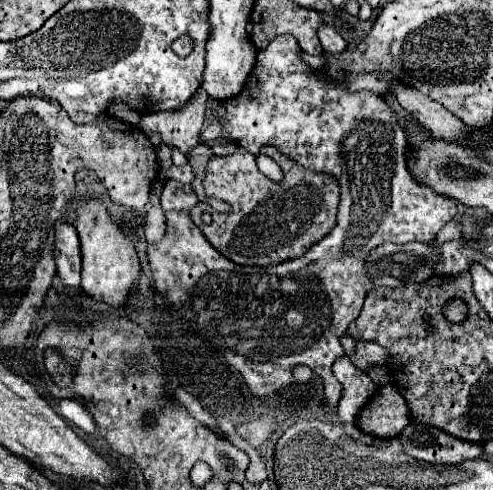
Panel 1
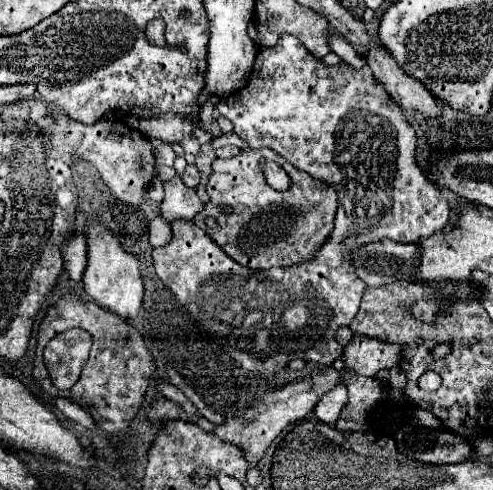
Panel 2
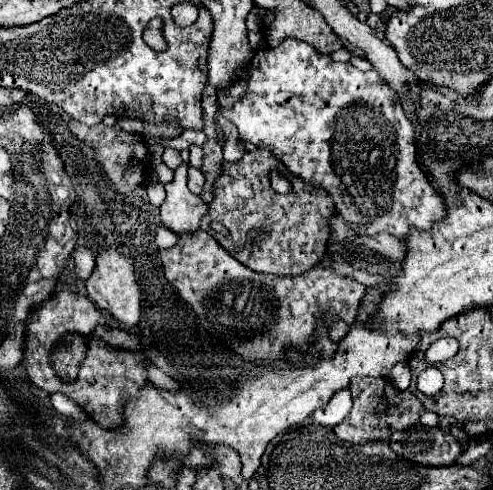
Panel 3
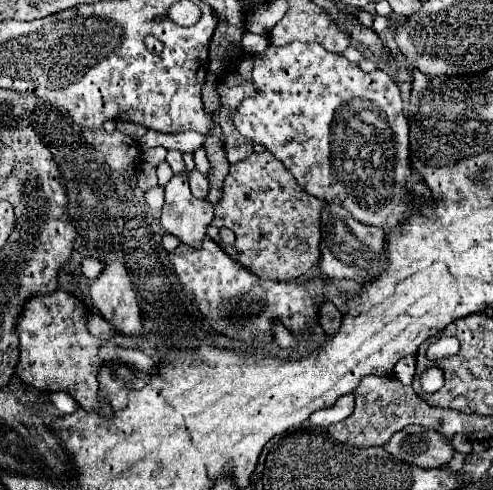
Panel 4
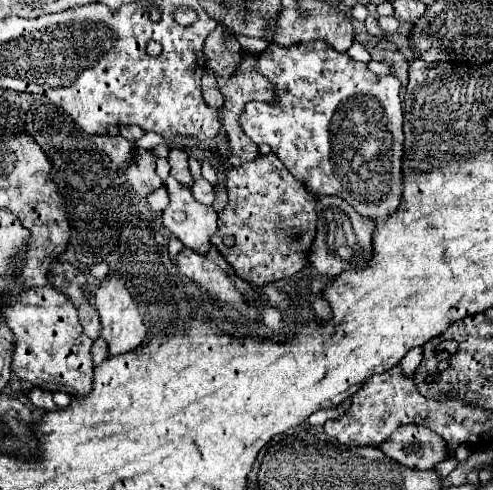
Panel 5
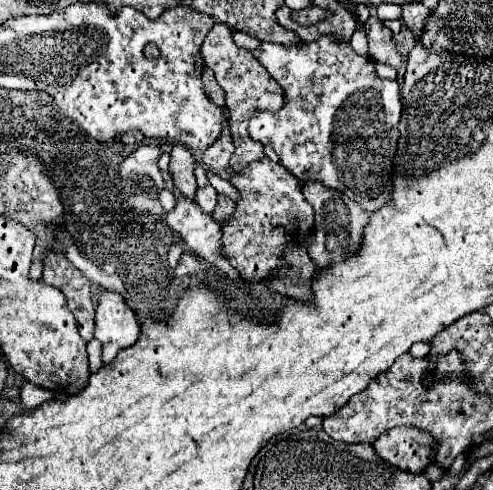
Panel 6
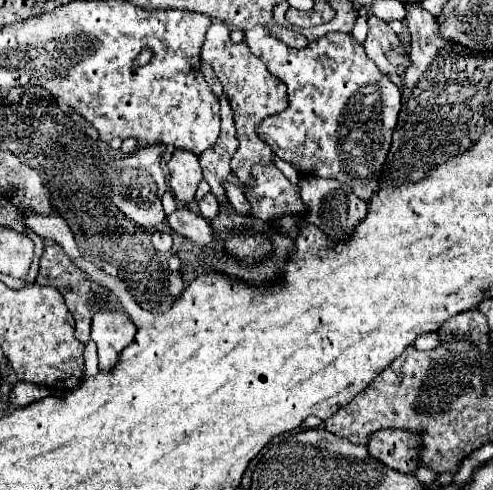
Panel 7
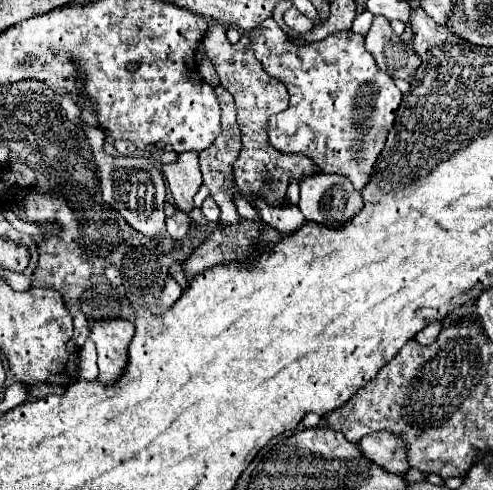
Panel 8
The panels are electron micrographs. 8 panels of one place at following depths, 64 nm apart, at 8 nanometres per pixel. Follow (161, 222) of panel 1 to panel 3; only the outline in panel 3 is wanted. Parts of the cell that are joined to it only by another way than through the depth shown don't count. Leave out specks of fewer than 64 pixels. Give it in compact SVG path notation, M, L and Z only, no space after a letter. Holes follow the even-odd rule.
M158 228L158 232L156 232L156 244L160 248L172 248L172 244L176 244L176 240L178 240L178 236L174 232L170 232L168 228Z

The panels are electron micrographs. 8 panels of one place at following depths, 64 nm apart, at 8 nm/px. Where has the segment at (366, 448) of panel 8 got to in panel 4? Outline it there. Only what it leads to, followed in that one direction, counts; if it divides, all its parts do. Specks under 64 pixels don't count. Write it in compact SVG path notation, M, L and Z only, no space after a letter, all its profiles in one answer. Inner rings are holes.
M408 426L396 432L384 450L420 468L442 468L454 456L452 444L440 432L424 426Z

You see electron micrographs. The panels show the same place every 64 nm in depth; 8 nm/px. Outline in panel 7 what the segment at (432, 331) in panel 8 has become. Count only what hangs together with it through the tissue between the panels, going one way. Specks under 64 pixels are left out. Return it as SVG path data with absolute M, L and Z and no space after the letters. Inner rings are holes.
M428 332L428 336L418 336L414 340L414 348L420 348L420 350L430 350L430 348L436 348L438 344L440 344L438 332Z

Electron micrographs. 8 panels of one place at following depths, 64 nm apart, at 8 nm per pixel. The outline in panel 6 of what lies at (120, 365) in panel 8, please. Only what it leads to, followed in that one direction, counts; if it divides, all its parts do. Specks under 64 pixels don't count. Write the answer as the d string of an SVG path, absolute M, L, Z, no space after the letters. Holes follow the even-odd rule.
M102 290L96 308L94 338L102 344L102 362L108 364L116 354L132 346L140 336L136 314L126 306L120 294Z

